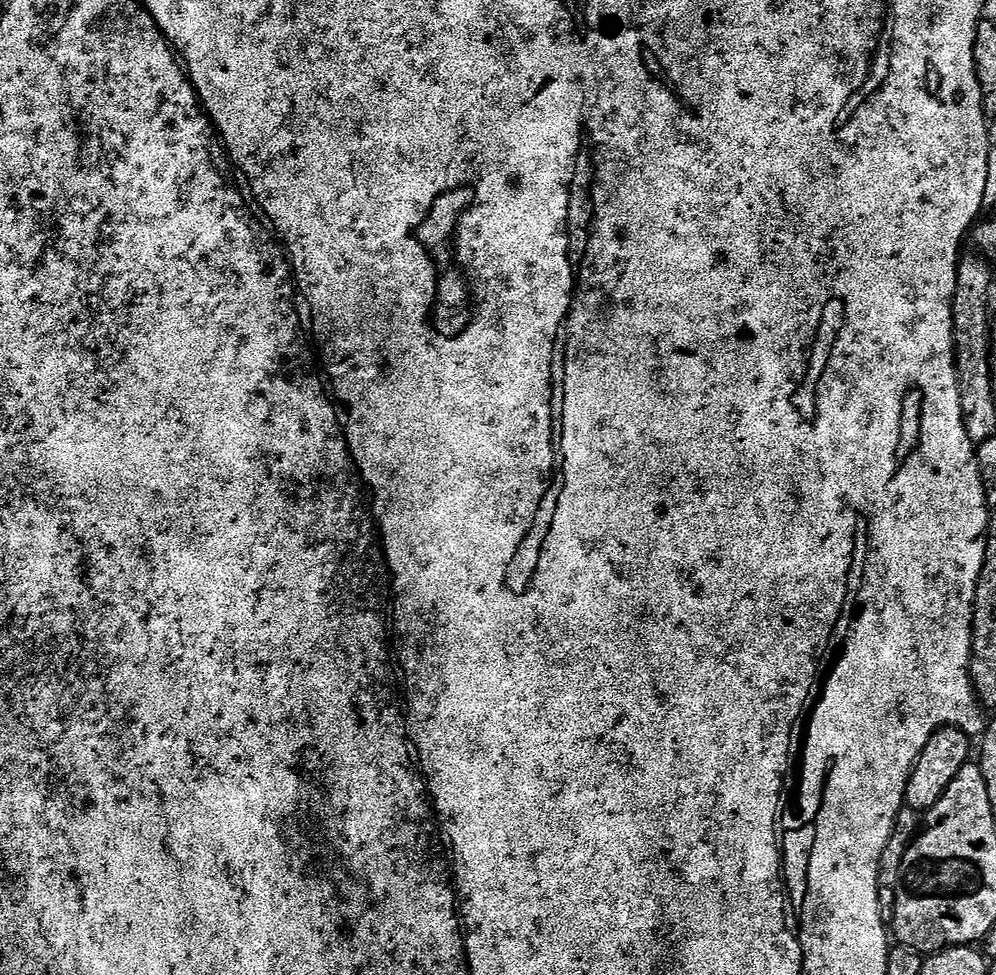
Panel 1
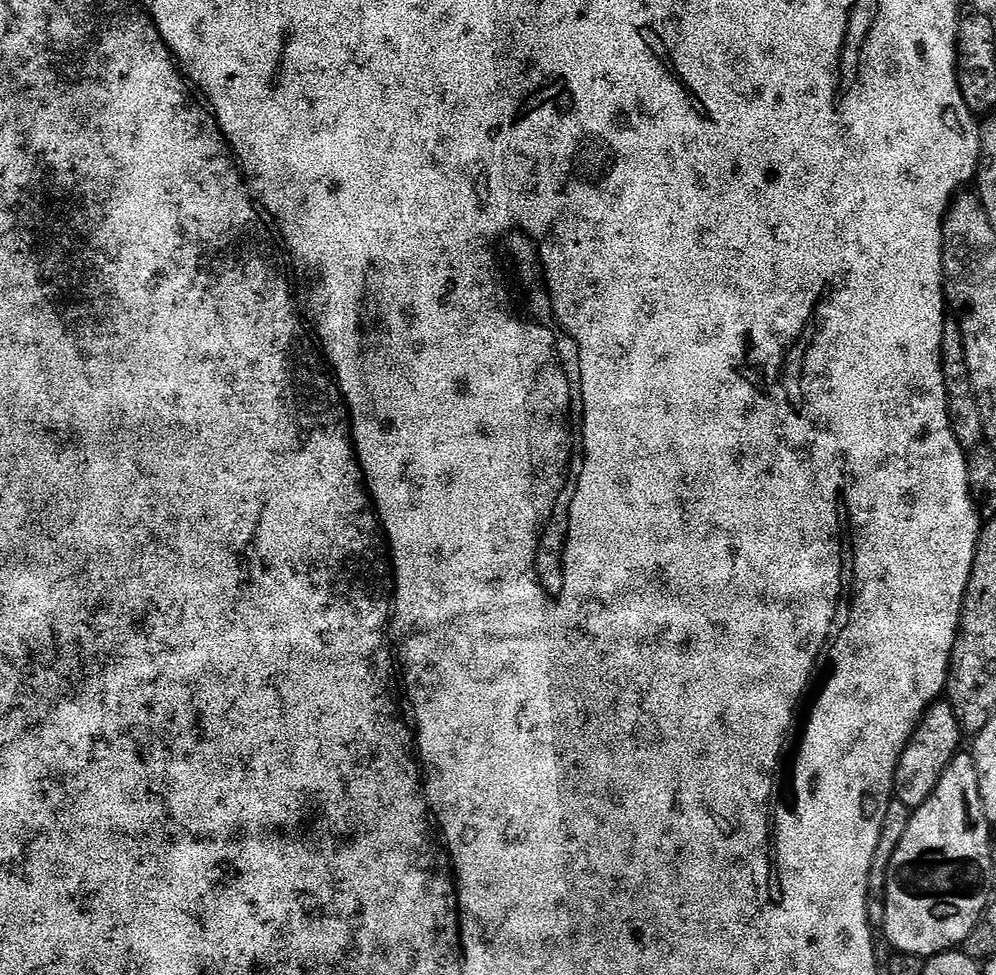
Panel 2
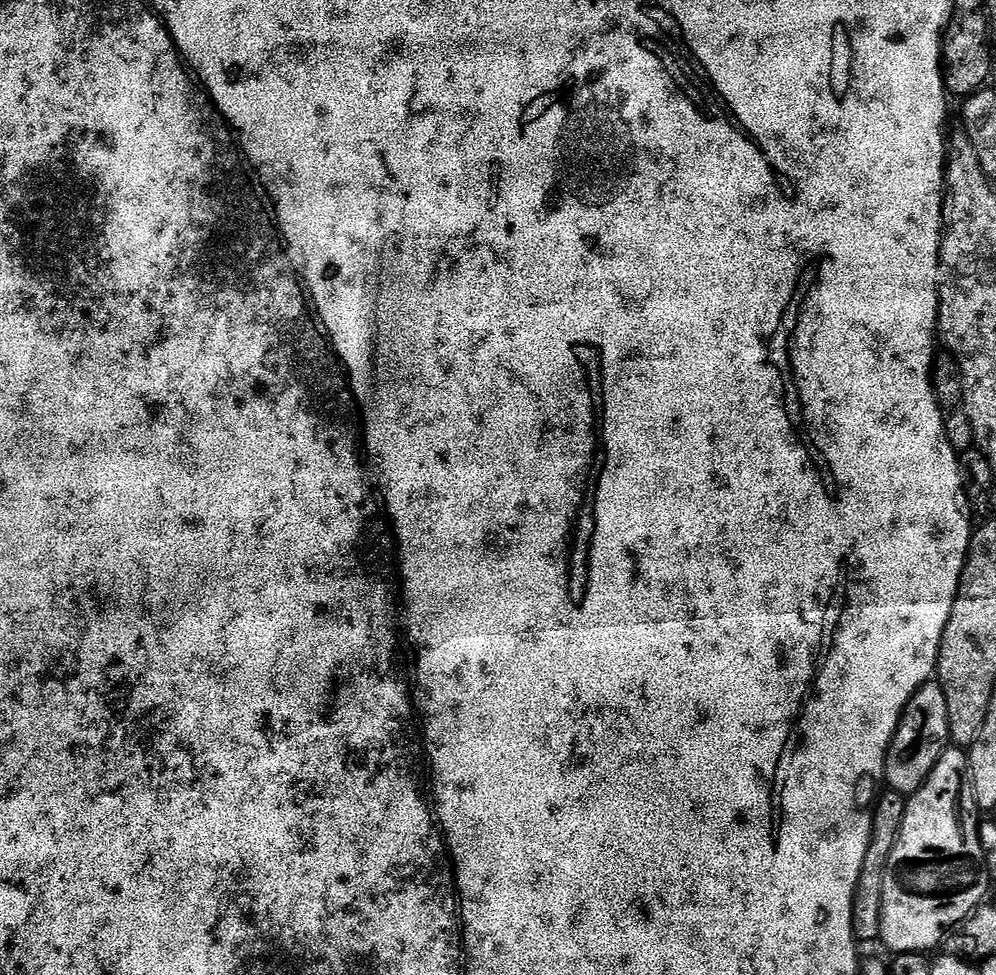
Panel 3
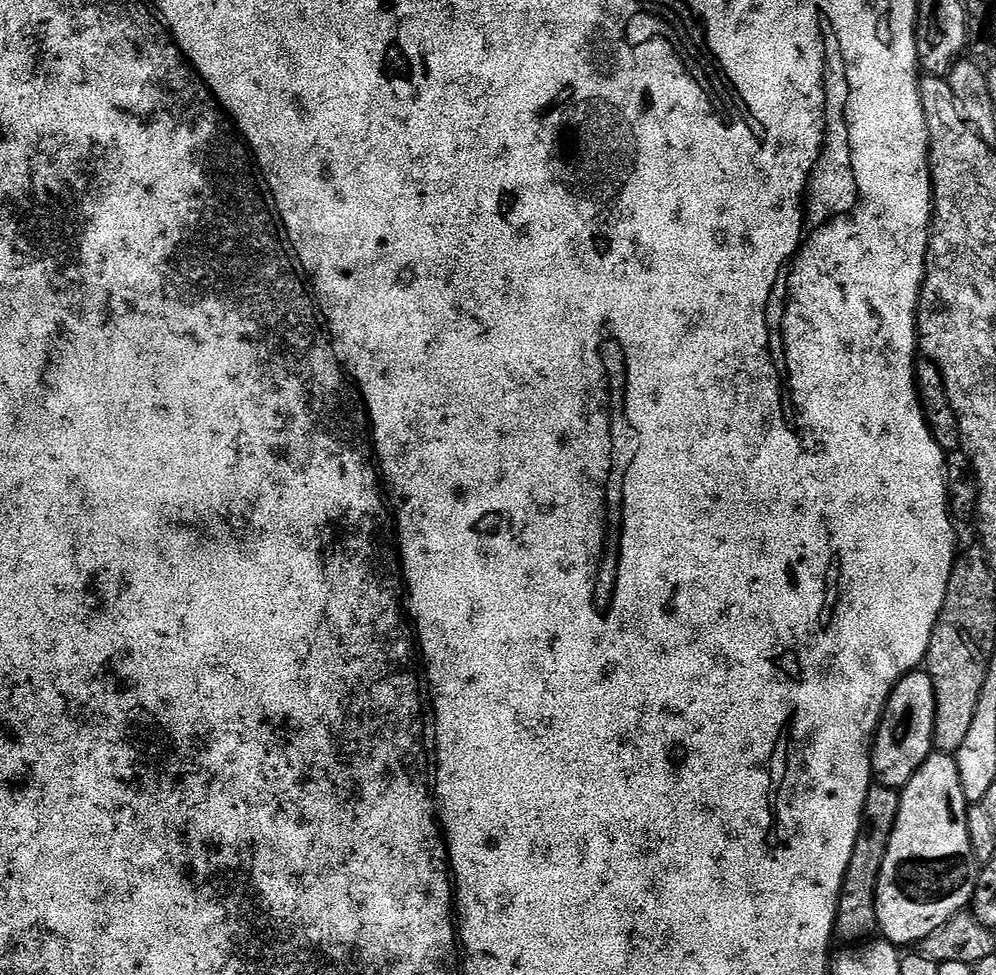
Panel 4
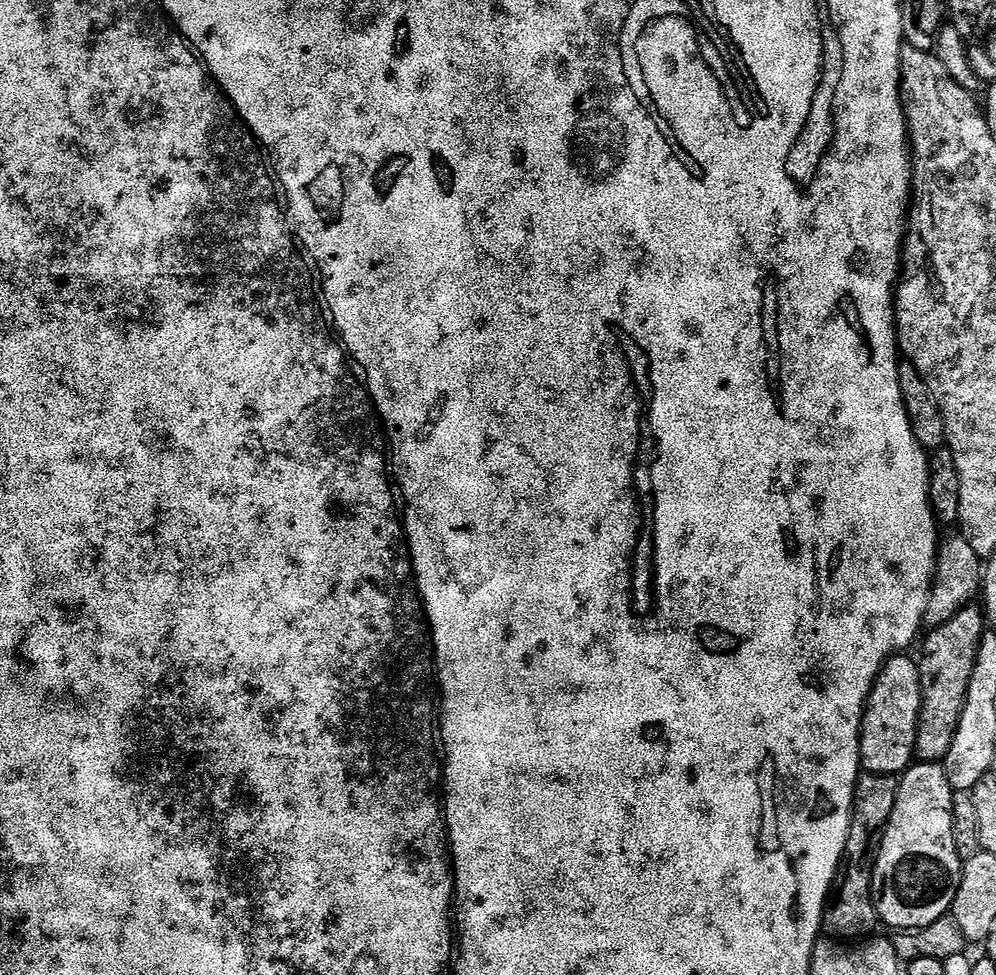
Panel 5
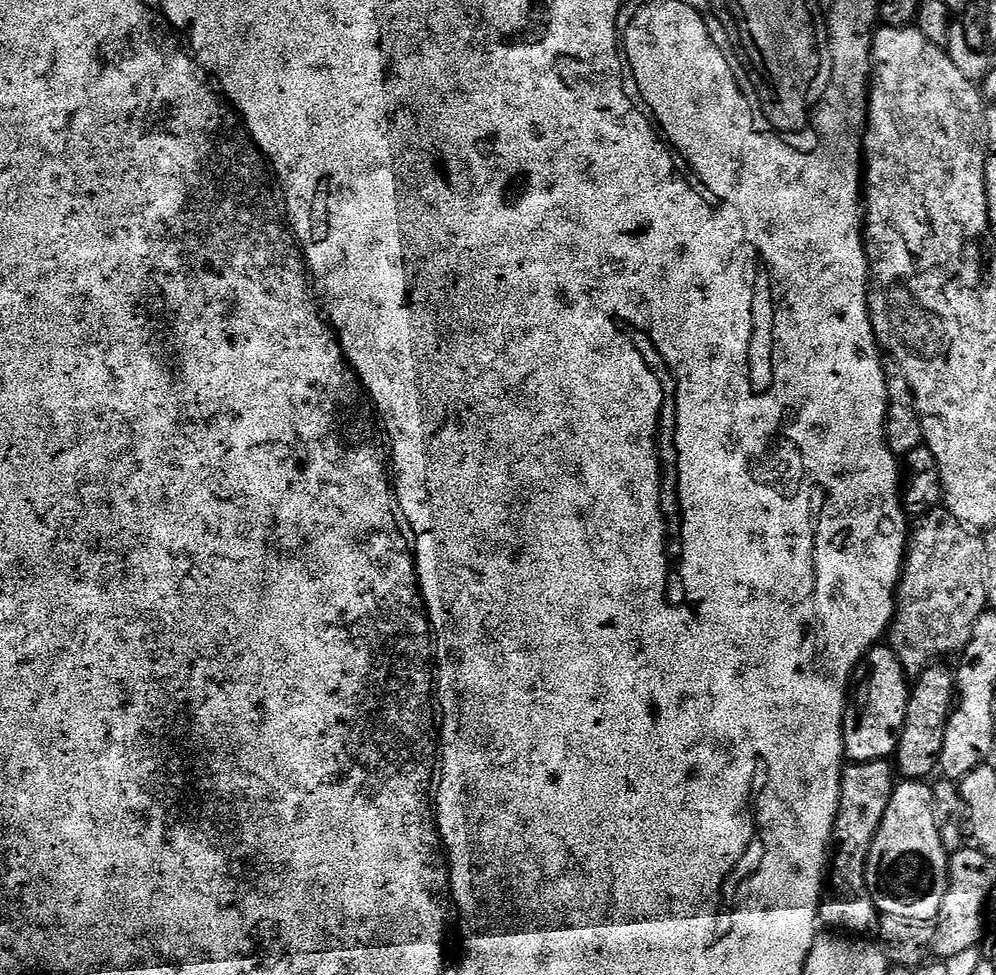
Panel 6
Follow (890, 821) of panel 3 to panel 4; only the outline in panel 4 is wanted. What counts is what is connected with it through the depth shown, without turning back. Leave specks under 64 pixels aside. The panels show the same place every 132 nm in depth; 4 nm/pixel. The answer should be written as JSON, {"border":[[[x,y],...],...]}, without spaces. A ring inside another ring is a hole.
{"border":[[[873,783],[871,790],[866,794],[864,821],[860,823],[860,833],[854,846],[854,854],[850,854],[850,866],[846,866],[836,911],[834,936],[841,945],[863,944],[871,941],[877,935],[876,887],[882,870],[882,862],[886,858],[886,850],[890,846],[890,834],[894,830],[894,822],[898,818],[899,805],[900,792],[890,786]]]}

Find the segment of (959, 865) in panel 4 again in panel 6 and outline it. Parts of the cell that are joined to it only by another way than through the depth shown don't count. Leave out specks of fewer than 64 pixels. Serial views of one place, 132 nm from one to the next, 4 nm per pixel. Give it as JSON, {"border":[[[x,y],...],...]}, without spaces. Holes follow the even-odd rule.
{"border":[[[904,780],[897,783],[890,806],[886,806],[886,818],[872,843],[868,855],[866,882],[877,913],[894,918],[910,918],[914,922],[932,922],[939,917],[942,902],[948,889],[948,858],[950,853],[944,848],[940,837],[940,827],[936,821],[936,803],[932,793],[933,785],[923,780]]]}

